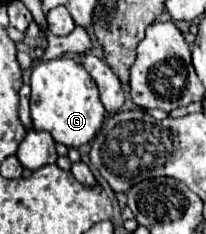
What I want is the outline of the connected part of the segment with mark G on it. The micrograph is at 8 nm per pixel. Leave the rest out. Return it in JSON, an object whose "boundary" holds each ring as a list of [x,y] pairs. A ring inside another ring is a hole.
{"boundary":[[[69,57],[41,61],[31,71],[31,117],[37,131],[47,131],[57,143],[81,147],[97,135],[105,121],[105,107],[99,101],[93,77]]]}

